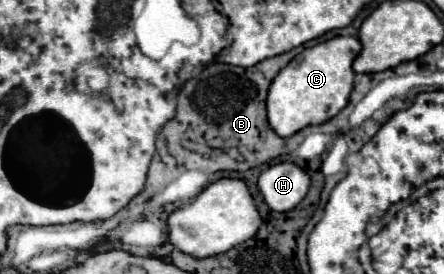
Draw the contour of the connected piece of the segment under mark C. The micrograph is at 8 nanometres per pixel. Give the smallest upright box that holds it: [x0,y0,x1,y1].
[268,37,360,137]

